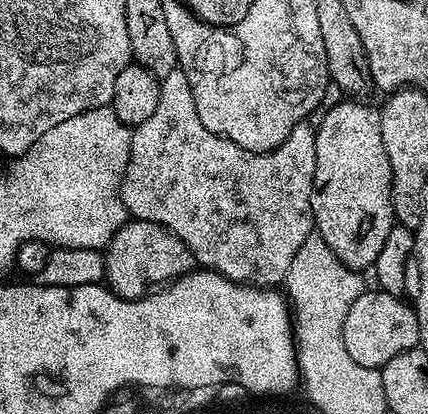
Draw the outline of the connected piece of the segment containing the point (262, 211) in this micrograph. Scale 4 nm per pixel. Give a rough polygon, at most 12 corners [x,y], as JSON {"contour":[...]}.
{"contour":[[180,68],[122,202],[203,269],[278,287],[315,232],[316,129],[208,131]]}

